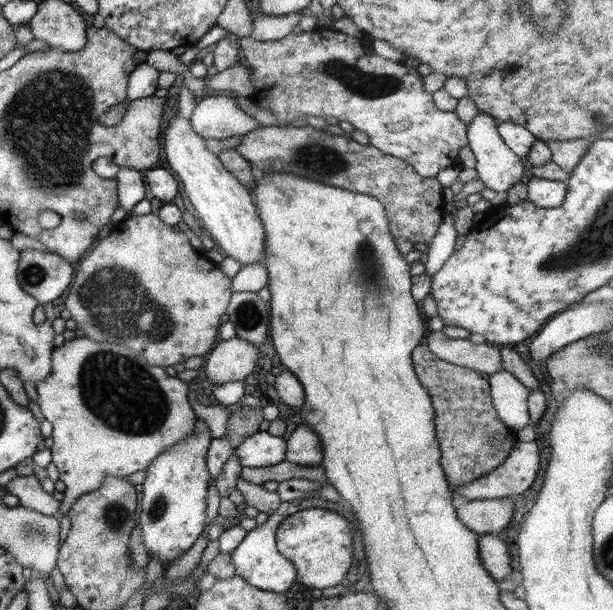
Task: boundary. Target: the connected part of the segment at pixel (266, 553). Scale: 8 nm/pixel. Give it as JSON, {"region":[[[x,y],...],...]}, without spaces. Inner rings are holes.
{"region":[[[314,496],[282,503],[272,515],[268,516],[268,519],[261,526],[248,531],[238,547],[231,553],[236,574],[255,588],[259,588],[265,592],[275,592],[277,594],[287,593],[287,590],[289,590],[289,588],[293,586],[293,582],[296,581],[297,575],[294,564],[278,551],[276,545],[276,530],[278,524],[281,524],[281,521],[285,517],[301,509],[325,506],[327,506],[326,500],[315,498]]]}

